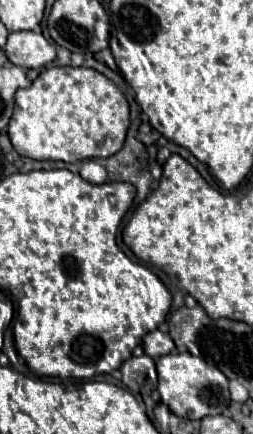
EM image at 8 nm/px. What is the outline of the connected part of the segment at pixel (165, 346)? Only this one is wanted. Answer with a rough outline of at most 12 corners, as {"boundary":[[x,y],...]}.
{"boundary":[[160,330],[144,336],[142,348],[158,358],[176,350],[170,334]]}

